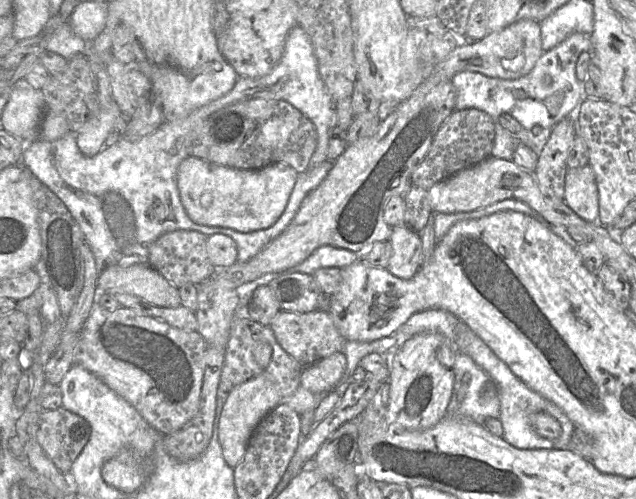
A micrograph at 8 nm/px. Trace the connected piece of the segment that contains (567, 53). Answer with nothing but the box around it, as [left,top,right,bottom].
[452,32,591,160]

